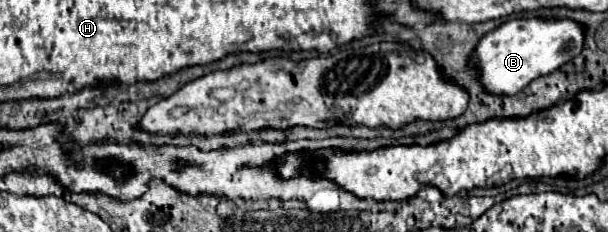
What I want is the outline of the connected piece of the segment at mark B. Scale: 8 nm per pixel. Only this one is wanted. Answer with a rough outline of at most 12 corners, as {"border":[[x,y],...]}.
{"border":[[514,18],[472,60],[492,94],[516,94],[584,48],[584,24]]}

